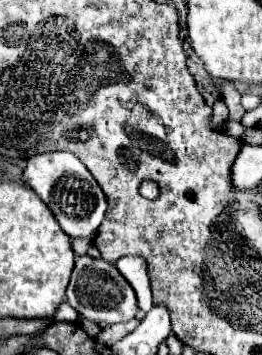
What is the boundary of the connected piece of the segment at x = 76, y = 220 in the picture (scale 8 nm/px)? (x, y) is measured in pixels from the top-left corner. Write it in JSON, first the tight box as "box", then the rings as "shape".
{"box":[22,152,108,238],"shape":[[[46,152],[28,158],[26,170],[22,174],[22,182],[32,188],[42,202],[54,212],[60,228],[72,238],[94,236],[100,222],[104,220],[104,212],[108,208],[106,196],[88,168],[70,152]]]}

